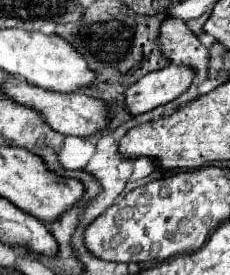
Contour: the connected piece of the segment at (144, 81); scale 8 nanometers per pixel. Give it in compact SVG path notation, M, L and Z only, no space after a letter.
M168 64L162 70L150 72L148 76L130 84L124 90L124 108L128 114L138 116L142 112L164 106L182 94L190 86L192 78L194 72L188 66Z

